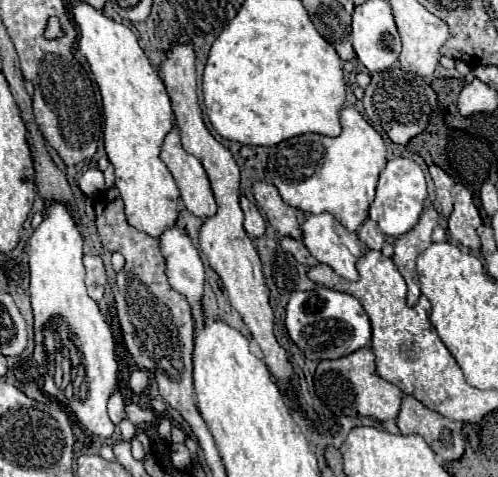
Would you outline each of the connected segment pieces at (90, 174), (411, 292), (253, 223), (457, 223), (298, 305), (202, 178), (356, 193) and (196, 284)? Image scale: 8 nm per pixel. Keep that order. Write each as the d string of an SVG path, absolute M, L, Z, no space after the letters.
M92 168L88 172L82 174L80 182L78 182L80 190L86 194L86 196L94 196L94 194L100 194L104 190L104 174L102 170L98 168Z
M434 208L424 210L418 224L410 232L400 236L394 244L392 260L408 284L408 304L410 306L416 306L416 302L420 298L416 258L418 258L418 254L422 254L432 244L430 236L432 236L432 230L436 226L436 220L438 220L438 212Z
M244 194L240 196L240 206L242 206L242 210L244 210L244 230L246 230L252 238L262 236L266 224L264 224L262 214L258 212L258 208L256 208Z
M454 184L452 192L454 192L454 210L452 216L448 218L450 236L462 246L476 250L480 248L480 238L476 234L476 228L482 224L480 212L474 206L472 194L462 184Z
M316 286L314 290L294 292L286 306L286 330L294 344L306 354L310 360L330 360L348 356L370 344L372 330L368 314L362 304L344 292L330 290L324 286Z
M176 126L166 134L160 158L172 172L184 206L200 218L212 216L216 212L216 202L206 170L202 168L198 158L184 152L180 144L180 132Z
M344 108L340 112L340 124L342 124L342 134L338 138L322 138L322 134L302 134L288 138L278 146L270 148L266 180L276 186L276 190L280 192L282 200L288 206L298 208L306 214L330 212L344 228L356 232L368 218L368 208L374 200L378 174L386 166L386 144L382 136L354 108Z
M174 224L162 232L160 248L166 258L166 276L174 290L186 296L192 306L192 316L196 328L204 326L202 316L202 294L204 294L204 266L198 256L198 250L190 242L186 228Z

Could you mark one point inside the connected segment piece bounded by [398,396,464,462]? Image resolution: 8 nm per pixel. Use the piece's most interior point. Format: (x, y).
(444, 436)

